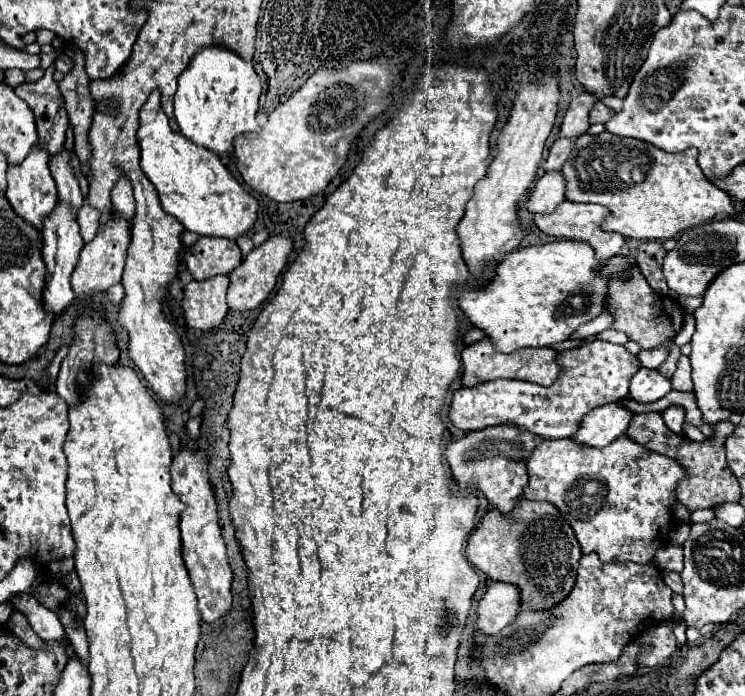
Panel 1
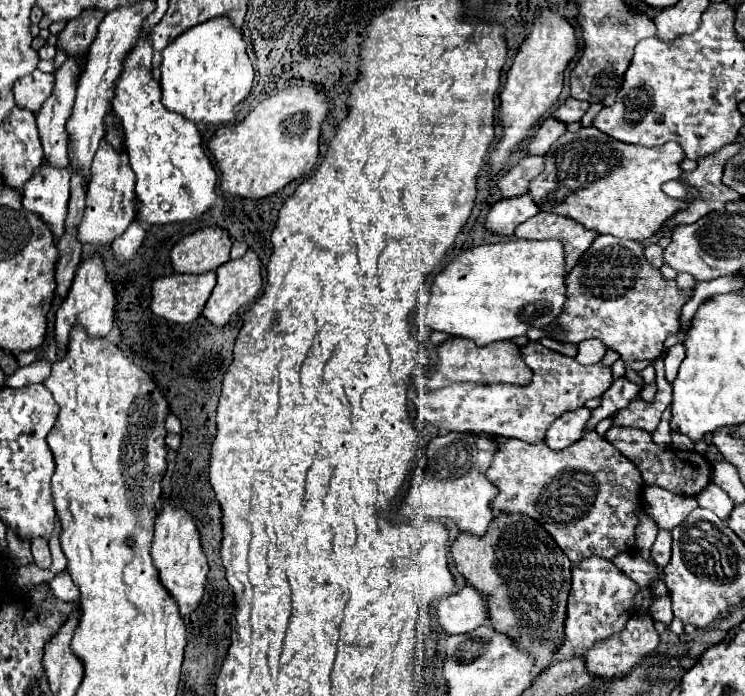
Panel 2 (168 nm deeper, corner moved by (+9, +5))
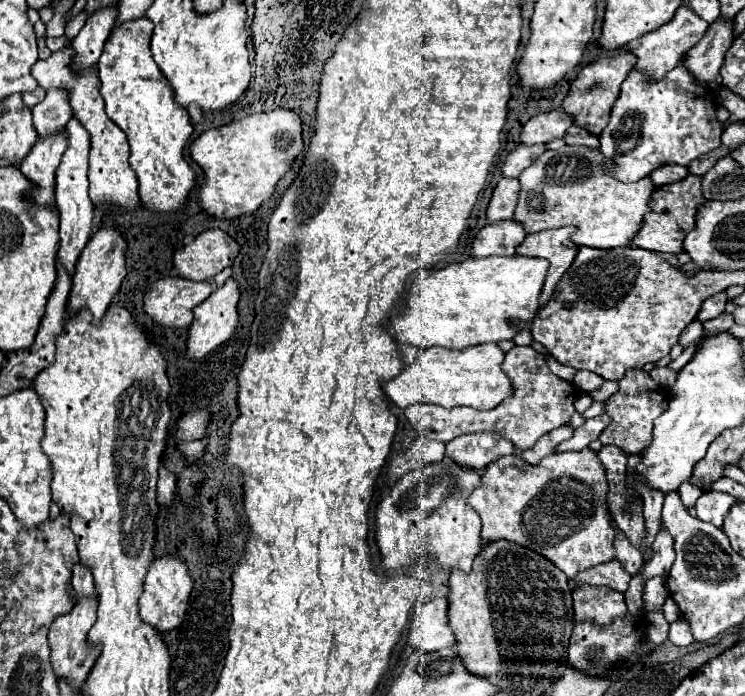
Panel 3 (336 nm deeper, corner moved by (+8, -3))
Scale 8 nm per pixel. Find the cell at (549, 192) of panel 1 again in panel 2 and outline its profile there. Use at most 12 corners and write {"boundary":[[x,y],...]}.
{"boundary":[[528,192],[504,198],[486,216],[486,228],[512,236],[540,208]]}

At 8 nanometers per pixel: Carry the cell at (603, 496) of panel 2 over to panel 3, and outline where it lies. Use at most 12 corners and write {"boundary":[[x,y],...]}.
{"boundary":[[589,448],[487,466],[467,504],[483,546],[533,548],[569,578],[615,558]]}

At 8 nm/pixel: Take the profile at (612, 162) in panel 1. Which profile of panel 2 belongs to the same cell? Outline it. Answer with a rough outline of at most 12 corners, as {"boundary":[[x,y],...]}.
{"boundary":[[594,126],[546,152],[530,194],[588,230],[648,240],[676,200],[684,150]]}

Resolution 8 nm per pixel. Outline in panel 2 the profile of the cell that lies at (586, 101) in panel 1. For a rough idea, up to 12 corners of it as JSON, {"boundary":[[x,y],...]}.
{"boundary":[[550,116],[526,144],[528,154],[546,154],[566,132],[566,124]]}

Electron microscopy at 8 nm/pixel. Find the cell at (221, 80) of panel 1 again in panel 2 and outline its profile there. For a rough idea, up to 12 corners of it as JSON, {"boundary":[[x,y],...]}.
{"boundary":[[212,18],[162,50],[162,104],[230,124],[252,90],[242,34]]}

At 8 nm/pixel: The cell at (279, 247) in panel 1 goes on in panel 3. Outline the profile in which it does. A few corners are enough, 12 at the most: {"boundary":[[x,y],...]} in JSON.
{"boundary":[[227,280],[193,310],[187,358],[201,360],[237,328],[239,288]]}

